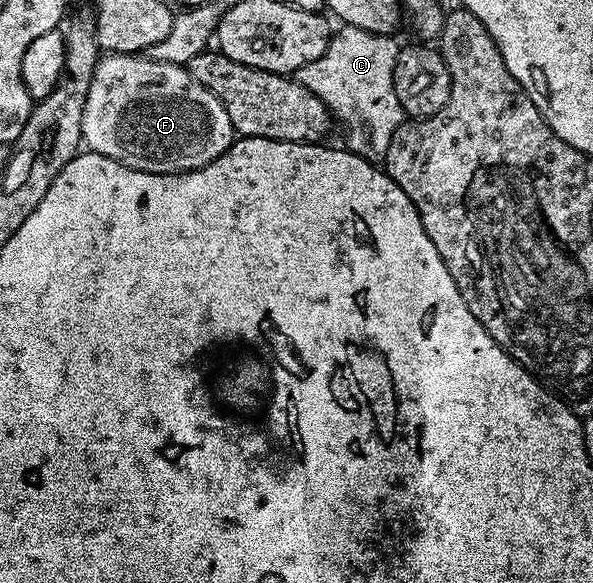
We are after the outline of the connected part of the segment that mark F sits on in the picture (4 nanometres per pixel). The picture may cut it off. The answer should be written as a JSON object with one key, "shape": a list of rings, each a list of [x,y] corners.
{"shape":[[[108,53],[101,56],[100,62],[94,67],[94,79],[90,79],[90,91],[86,91],[86,107],[82,111],[80,135],[83,144],[91,152],[106,155],[110,159],[122,163],[128,169],[137,169],[147,173],[189,173],[195,169],[201,169],[222,156],[232,146],[234,140],[234,130],[230,123],[230,115],[226,115],[226,107],[222,107],[219,99],[209,89],[202,87],[202,83],[198,83],[198,79],[194,79],[194,75],[190,75],[185,66],[175,65],[169,61],[156,61],[147,55],[135,53]]]}

